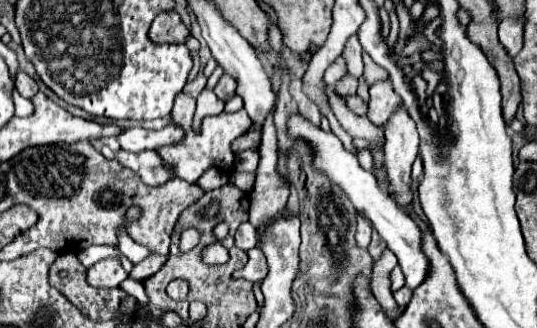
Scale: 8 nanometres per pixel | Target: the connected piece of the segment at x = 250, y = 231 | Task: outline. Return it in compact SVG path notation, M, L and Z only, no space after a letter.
M242 223L236 231L236 247L240 247L242 251L248 251L252 247L258 245L258 233L250 223Z

